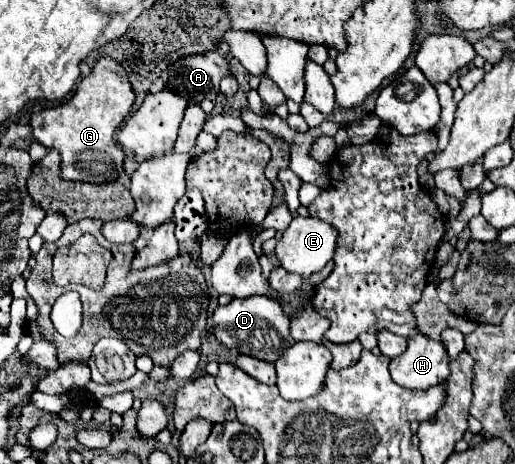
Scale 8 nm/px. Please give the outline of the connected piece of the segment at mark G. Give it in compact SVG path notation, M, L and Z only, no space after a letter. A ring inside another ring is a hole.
M102 56L94 64L92 74L80 82L76 94L68 102L34 114L30 124L34 128L34 138L42 146L60 152L62 180L106 184L118 180L118 176L124 172L126 154L116 142L114 134L122 126L132 104L134 92L126 70L110 56Z

